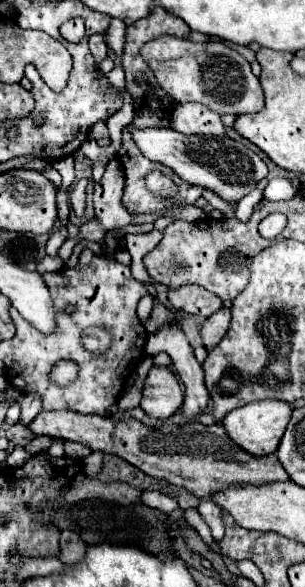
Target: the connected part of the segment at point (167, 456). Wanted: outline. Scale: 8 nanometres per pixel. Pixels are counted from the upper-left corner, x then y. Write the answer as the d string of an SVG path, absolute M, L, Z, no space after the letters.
M40 411L40 415L28 425L36 435L50 435L54 439L76 441L92 451L114 453L126 459L130 465L142 469L146 475L164 479L172 485L184 487L200 499L208 499L212 493L226 489L238 483L272 483L272 481L288 481L286 471L282 469L276 455L254 457L234 445L234 441L226 435L224 427L202 425L200 421L174 423L166 419L160 427L148 427L136 419L116 421L114 417L98 417L84 415L74 411Z

